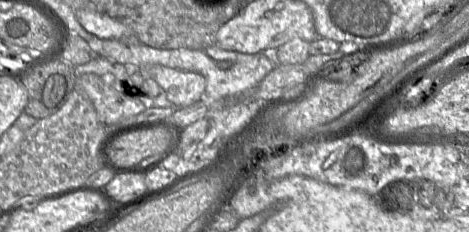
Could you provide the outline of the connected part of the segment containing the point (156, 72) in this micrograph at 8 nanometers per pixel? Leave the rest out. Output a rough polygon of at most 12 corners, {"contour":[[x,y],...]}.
{"contour":[[162,65],[139,67],[174,107],[198,102],[206,79]]}

